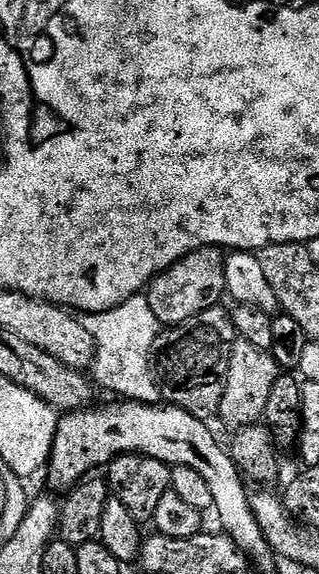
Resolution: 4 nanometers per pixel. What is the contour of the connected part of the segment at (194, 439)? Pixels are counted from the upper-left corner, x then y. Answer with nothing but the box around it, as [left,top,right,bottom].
[45,401,268,553]

